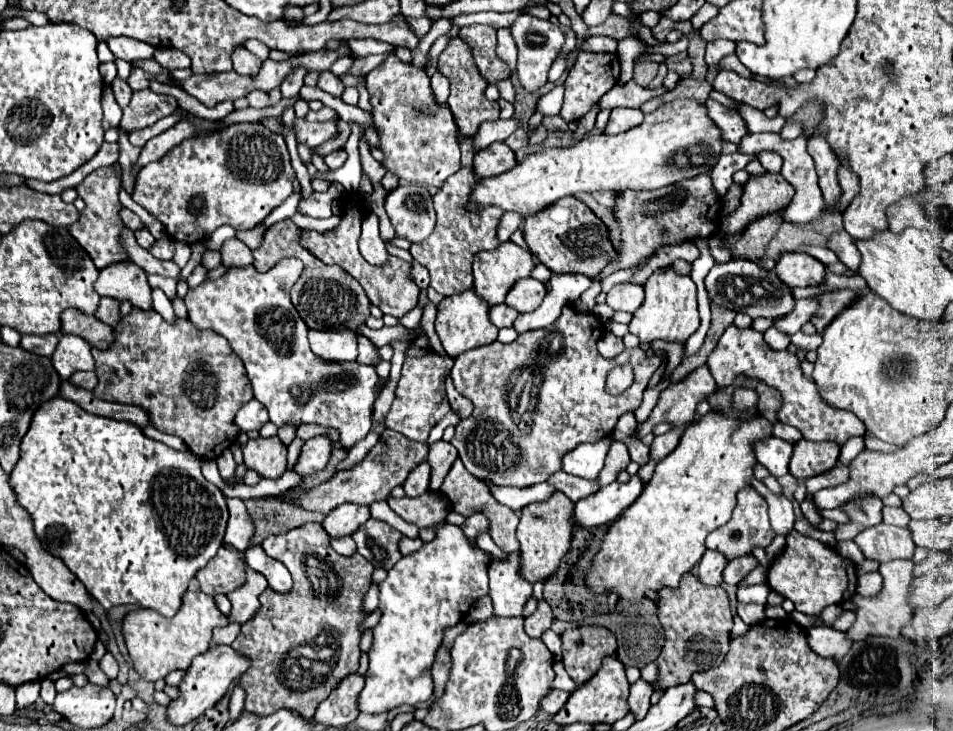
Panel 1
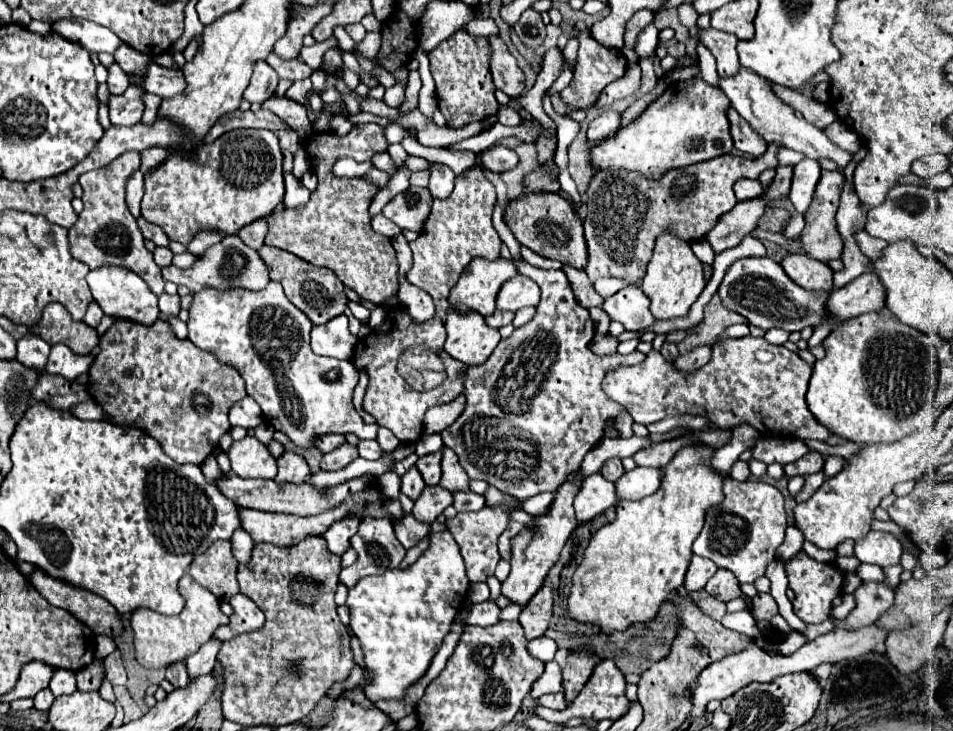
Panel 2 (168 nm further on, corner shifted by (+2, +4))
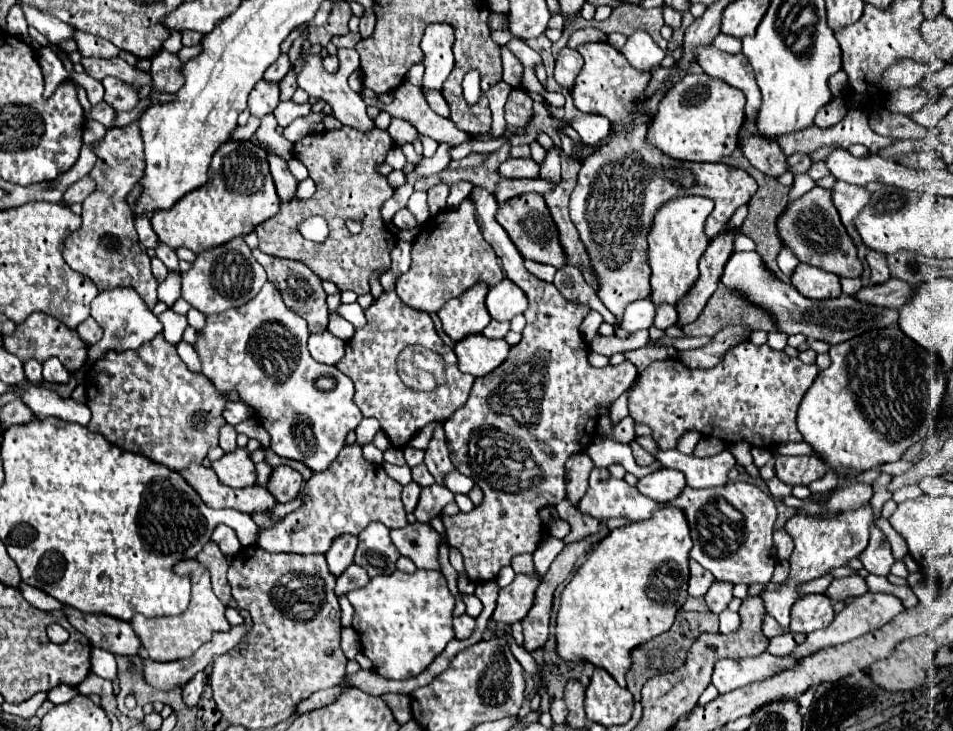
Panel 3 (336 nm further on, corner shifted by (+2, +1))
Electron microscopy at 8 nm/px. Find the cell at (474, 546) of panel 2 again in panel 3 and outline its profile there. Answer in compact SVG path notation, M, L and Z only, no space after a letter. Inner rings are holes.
M473 187L469 193L477 209L477 225L485 241L495 249L497 257L503 263L505 275L527 295L529 309L525 311L527 327L523 331L523 339L519 345L511 347L509 357L503 365L499 365L493 373L475 379L471 395L465 407L457 409L453 417L443 425L447 435L447 445L451 453L451 461L457 471L471 477L475 485L483 491L483 503L473 507L469 513L457 513L453 517L441 515L441 521L447 531L447 541L463 555L463 565L471 581L493 581L501 567L511 565L511 559L519 553L533 553L547 533L539 511L551 505L557 505L565 499L565 461L585 447L597 437L597 421L599 421L599 405L615 401L623 391L629 389L633 379L637 377L635 365L623 361L617 367L595 369L589 365L587 355L589 347L579 333L579 325L585 315L591 311L587 303L567 301L553 283L545 283L533 277L523 267L523 257L509 241L505 229L497 223L497 201L485 187Z

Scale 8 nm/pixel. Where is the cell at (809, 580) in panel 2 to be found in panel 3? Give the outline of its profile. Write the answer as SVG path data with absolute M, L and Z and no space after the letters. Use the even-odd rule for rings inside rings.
M805 595L791 609L791 633L811 633L829 627L835 617L833 603L827 595Z

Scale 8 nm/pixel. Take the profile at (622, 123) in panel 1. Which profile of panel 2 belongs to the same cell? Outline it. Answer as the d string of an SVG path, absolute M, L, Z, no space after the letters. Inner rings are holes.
M605 110L601 116L597 116L587 130L587 138L591 142L599 142L607 138L609 134L615 134L615 130L621 126L621 112L615 110Z

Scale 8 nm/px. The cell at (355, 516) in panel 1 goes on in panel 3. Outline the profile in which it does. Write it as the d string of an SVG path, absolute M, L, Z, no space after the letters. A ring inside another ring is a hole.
M343 535L337 537L337 541L333 541L329 553L325 555L329 573L333 573L333 577L339 577L353 563L355 549L357 549L357 537L353 535Z

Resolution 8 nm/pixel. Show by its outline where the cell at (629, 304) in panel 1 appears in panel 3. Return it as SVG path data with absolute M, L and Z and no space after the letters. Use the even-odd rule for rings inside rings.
M641 299L625 309L621 327L629 333L635 333L639 329L649 329L653 325L653 317L655 317L655 305L649 299Z

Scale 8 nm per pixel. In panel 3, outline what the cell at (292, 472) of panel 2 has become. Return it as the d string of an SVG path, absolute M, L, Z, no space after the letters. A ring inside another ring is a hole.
M287 465L273 469L269 477L269 493L273 493L273 499L277 503L293 501L301 493L301 487L303 487L301 475Z

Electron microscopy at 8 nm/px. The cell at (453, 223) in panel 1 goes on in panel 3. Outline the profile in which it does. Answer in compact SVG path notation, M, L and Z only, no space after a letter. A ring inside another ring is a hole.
M465 199L459 209L449 209L437 217L427 219L413 241L411 255L411 267L397 279L395 291L405 305L417 311L437 313L449 299L459 297L463 291L477 283L493 287L503 281L503 271L497 263L497 255L481 235L475 223L475 209L469 199Z

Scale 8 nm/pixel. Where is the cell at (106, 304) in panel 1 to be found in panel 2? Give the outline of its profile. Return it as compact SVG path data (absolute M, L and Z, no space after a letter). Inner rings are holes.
M91 302L89 308L87 308L87 314L85 314L83 322L95 328L95 326L101 322L101 318L103 318L103 310L97 306L97 302Z

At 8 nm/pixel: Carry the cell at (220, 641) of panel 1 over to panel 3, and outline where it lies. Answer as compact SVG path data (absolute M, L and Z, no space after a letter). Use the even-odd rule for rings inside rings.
M197 673L185 687L183 687L183 701L187 707L197 707L199 695L203 693L203 679L205 673Z

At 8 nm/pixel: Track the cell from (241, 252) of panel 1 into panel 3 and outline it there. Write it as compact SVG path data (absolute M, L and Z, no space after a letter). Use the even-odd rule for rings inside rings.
M235 237L225 245L201 251L197 255L197 261L191 265L191 269L181 275L181 293L191 307L203 315L213 315L223 313L229 307L245 305L245 301L259 293L265 281L265 269L251 257L251 249L245 245L243 237Z

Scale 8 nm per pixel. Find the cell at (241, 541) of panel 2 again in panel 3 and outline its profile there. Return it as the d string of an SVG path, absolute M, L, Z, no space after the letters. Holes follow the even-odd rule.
M217 525L217 529L215 529L213 535L211 535L211 541L217 543L219 549L221 549L225 555L235 555L235 553L241 549L241 545L239 545L233 529L227 527L227 525Z

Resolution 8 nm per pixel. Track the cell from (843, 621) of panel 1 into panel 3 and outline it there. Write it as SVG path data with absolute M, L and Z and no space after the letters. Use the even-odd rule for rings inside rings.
M787 633L787 635L779 635L779 637L773 637L769 647L767 647L767 653L771 655L787 655L791 653L797 645L801 645L805 641L805 635L795 635L795 633Z

